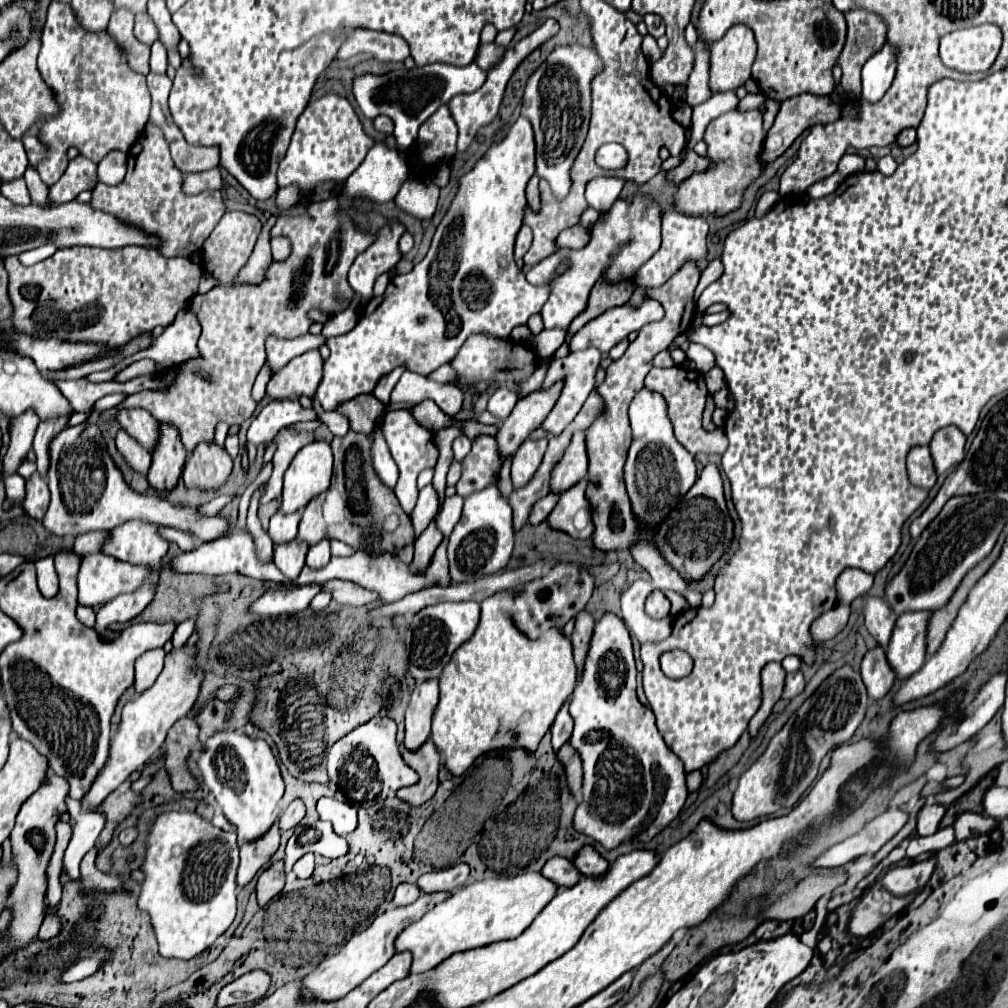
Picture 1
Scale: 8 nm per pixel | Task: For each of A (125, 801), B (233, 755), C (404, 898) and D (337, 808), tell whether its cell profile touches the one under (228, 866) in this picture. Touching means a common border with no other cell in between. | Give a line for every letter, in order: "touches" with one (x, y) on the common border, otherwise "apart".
A: apart
B: touches (236, 837)
C: apart
D: apart

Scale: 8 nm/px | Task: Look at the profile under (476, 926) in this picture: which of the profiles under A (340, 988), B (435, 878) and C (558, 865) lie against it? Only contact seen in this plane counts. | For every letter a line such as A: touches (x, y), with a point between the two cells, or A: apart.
A: touches (419, 918)
B: touches (460, 887)
C: touches (550, 880)

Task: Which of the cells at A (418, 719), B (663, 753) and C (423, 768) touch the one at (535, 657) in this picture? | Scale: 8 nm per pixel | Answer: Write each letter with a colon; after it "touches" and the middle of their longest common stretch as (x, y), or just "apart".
A: touches (434, 708)
B: touches (574, 686)
C: touches (437, 750)

